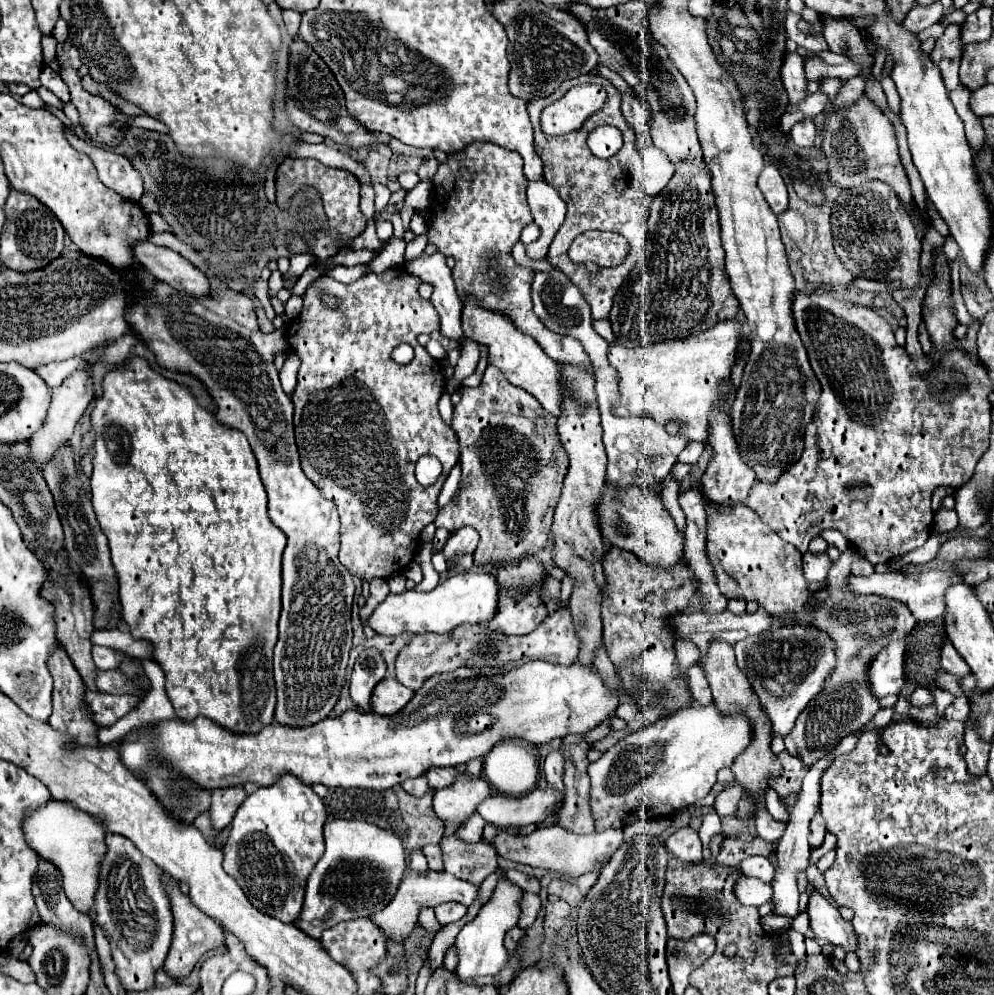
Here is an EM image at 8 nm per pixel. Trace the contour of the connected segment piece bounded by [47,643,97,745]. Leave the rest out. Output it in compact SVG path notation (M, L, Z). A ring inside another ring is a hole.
M59 643L51 651L47 667L49 667L49 673L53 677L53 713L49 717L49 725L53 729L57 729L57 731L65 731L79 745L93 745L93 743L97 743L97 737L95 737L97 725L89 719L89 713L85 711L85 703L83 703L83 695L85 695L83 679L77 673L77 669L73 667L73 661L69 659L69 655L65 655L65 649Z

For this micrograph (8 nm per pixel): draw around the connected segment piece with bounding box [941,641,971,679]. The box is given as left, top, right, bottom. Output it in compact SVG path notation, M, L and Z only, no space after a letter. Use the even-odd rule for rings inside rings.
M945 641L943 649L941 649L941 667L947 673L951 673L951 675L955 675L959 679L963 679L963 677L967 677L971 673L969 667L965 667L965 661L961 659L961 655L957 655L957 649L949 641Z

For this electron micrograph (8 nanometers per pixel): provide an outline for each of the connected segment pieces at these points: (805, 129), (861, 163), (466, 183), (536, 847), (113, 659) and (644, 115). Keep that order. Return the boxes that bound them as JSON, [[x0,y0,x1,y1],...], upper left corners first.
[[793,119,815,147],[819,77,931,235],[427,143,591,367],[481,827,624,877],[93,645,123,669],[621,93,651,131]]

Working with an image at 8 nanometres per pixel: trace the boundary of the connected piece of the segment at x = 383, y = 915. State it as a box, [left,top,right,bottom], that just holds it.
[369,871,479,943]

